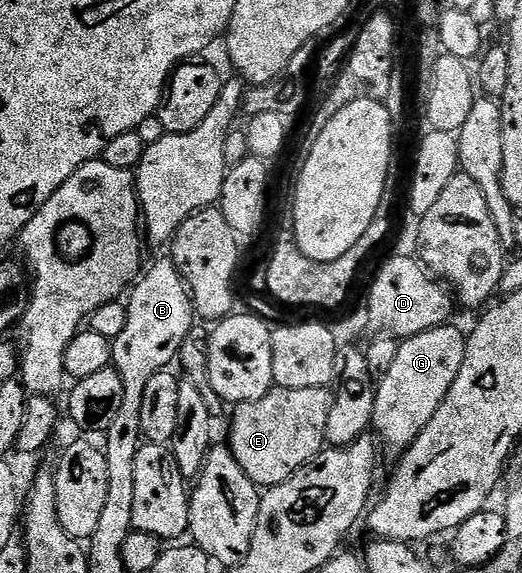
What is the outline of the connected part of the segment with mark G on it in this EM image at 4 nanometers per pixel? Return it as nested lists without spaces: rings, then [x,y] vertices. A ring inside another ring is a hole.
[[[452,325],[434,327],[425,333],[417,333],[411,339],[404,339],[397,349],[397,357],[393,366],[383,372],[375,388],[375,404],[373,405],[373,417],[371,427],[381,444],[382,450],[394,457],[402,456],[413,445],[413,441],[433,421],[433,413],[441,409],[441,401],[449,393],[453,381],[457,381],[457,373],[461,373],[461,361],[465,361],[465,349],[467,348],[467,335],[459,332]]]

